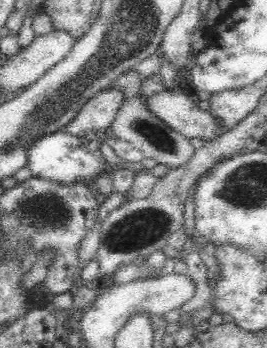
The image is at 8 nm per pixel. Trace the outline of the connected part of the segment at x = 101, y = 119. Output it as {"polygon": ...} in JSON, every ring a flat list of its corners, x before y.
{"polygon":[[106,88,86,101,74,120,64,126,62,131,76,136,93,136,102,129,111,126,118,107,121,105,123,92,119,88]]}

